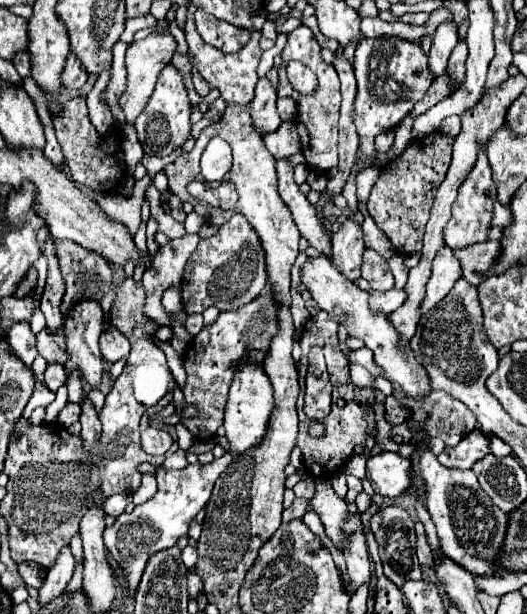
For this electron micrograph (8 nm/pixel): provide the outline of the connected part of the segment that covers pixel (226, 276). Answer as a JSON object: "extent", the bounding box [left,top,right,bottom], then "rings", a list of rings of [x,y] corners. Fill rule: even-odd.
{"extent":[182,215,266,313],"rings":[[[232,215],[218,233],[198,243],[192,259],[188,259],[182,277],[182,305],[186,313],[202,313],[206,307],[218,307],[220,311],[238,309],[254,301],[266,285],[264,253],[248,227],[244,215]]]}

